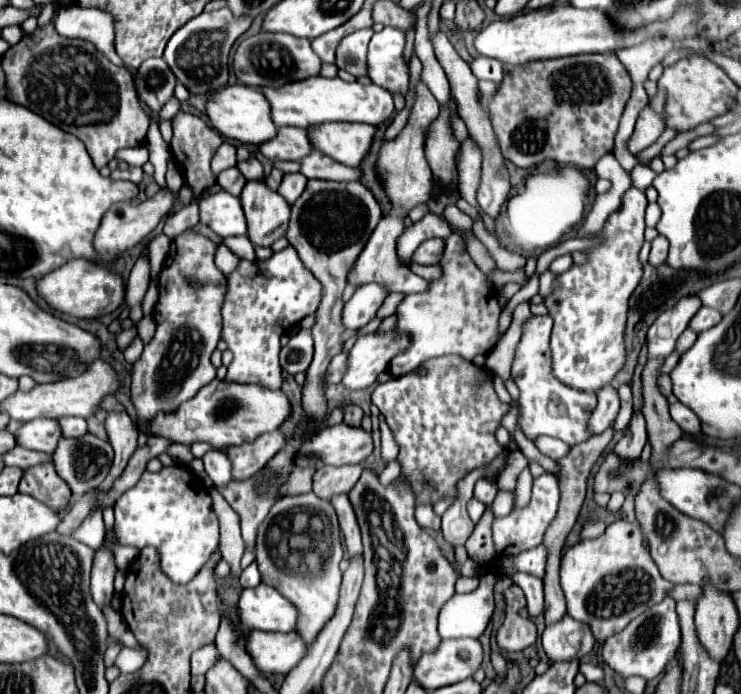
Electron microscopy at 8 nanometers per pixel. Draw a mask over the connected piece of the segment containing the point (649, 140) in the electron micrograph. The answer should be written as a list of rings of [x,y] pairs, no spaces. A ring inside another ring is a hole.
[[[646,105],[640,111],[640,117],[636,121],[634,135],[626,141],[628,151],[636,157],[640,151],[644,151],[646,147],[650,147],[662,135],[664,129],[666,129],[664,127],[664,119],[650,105]]]

